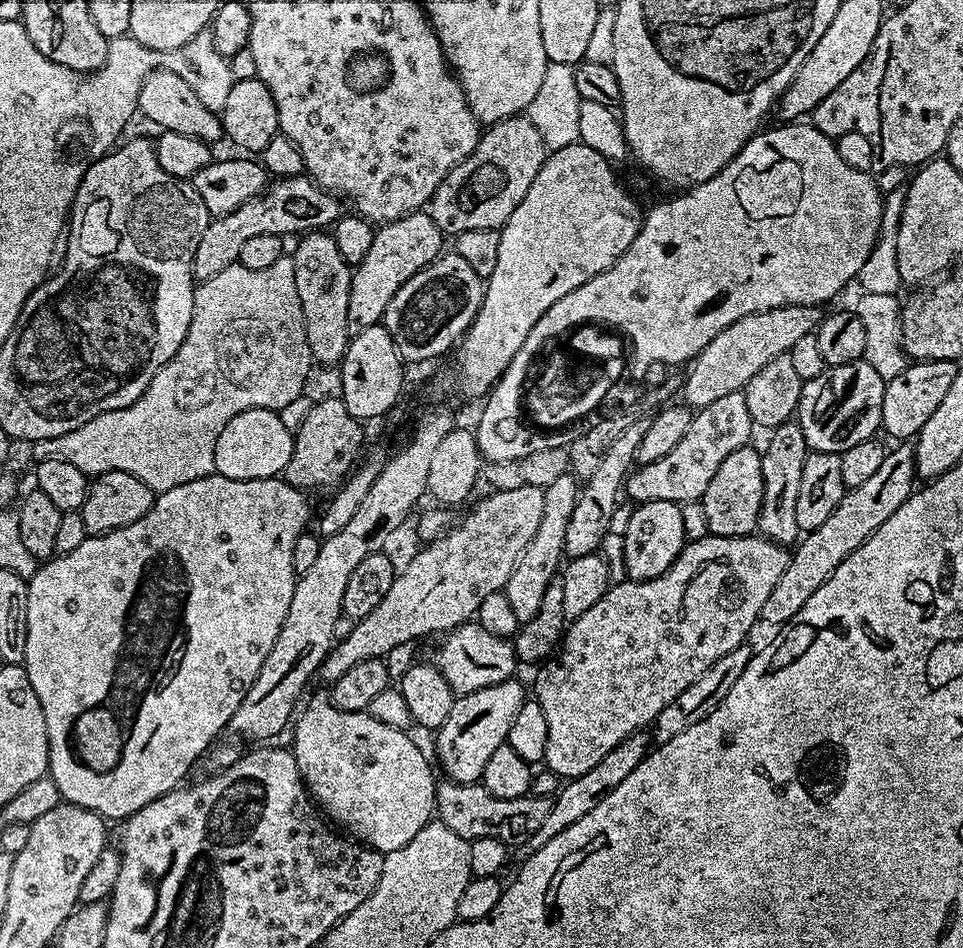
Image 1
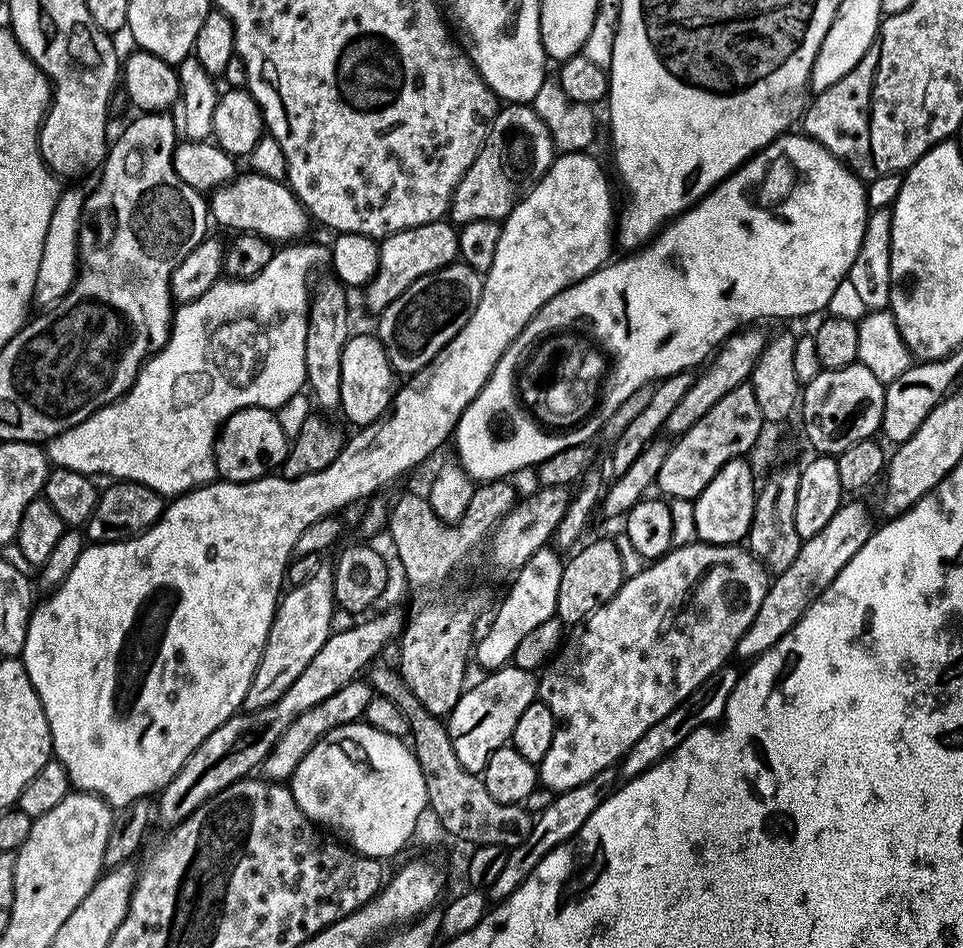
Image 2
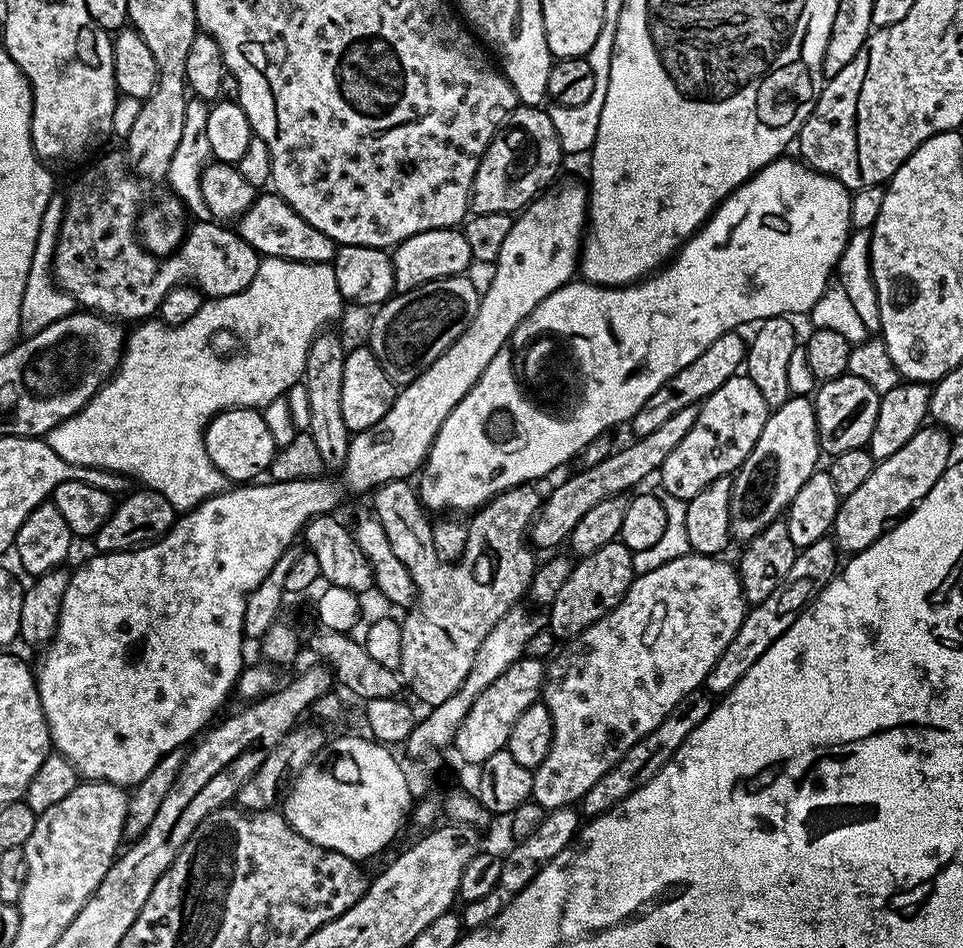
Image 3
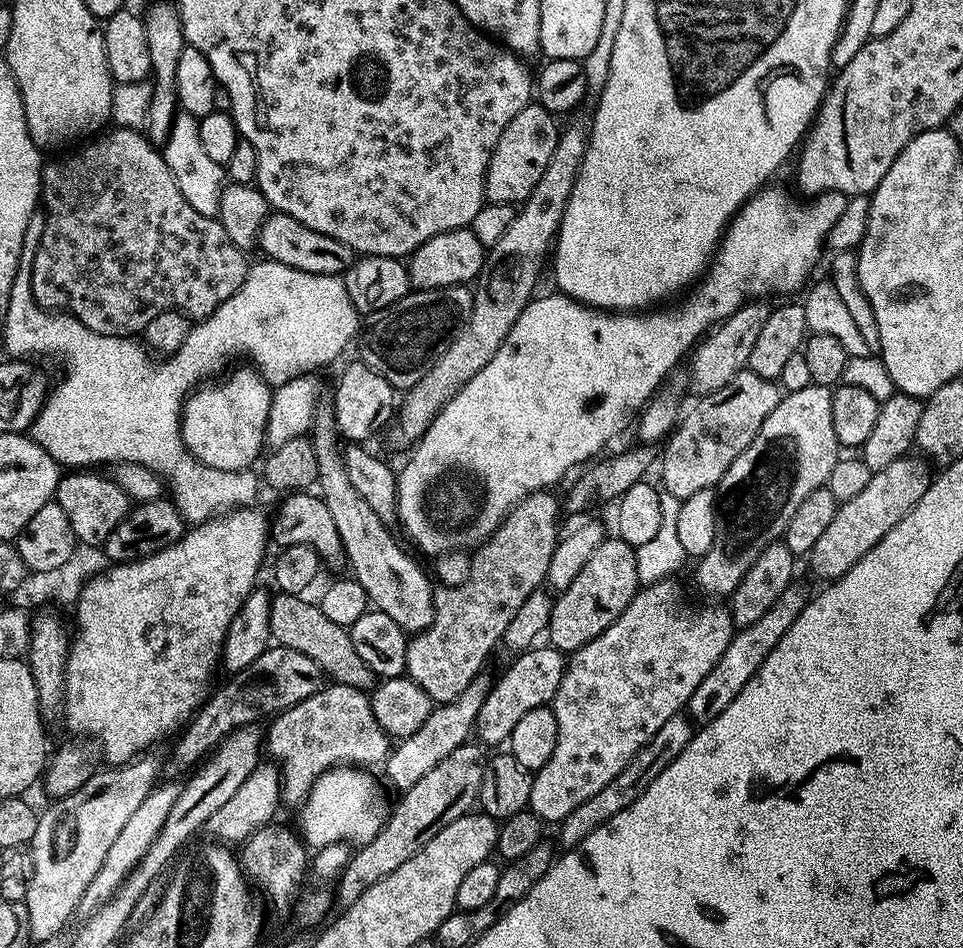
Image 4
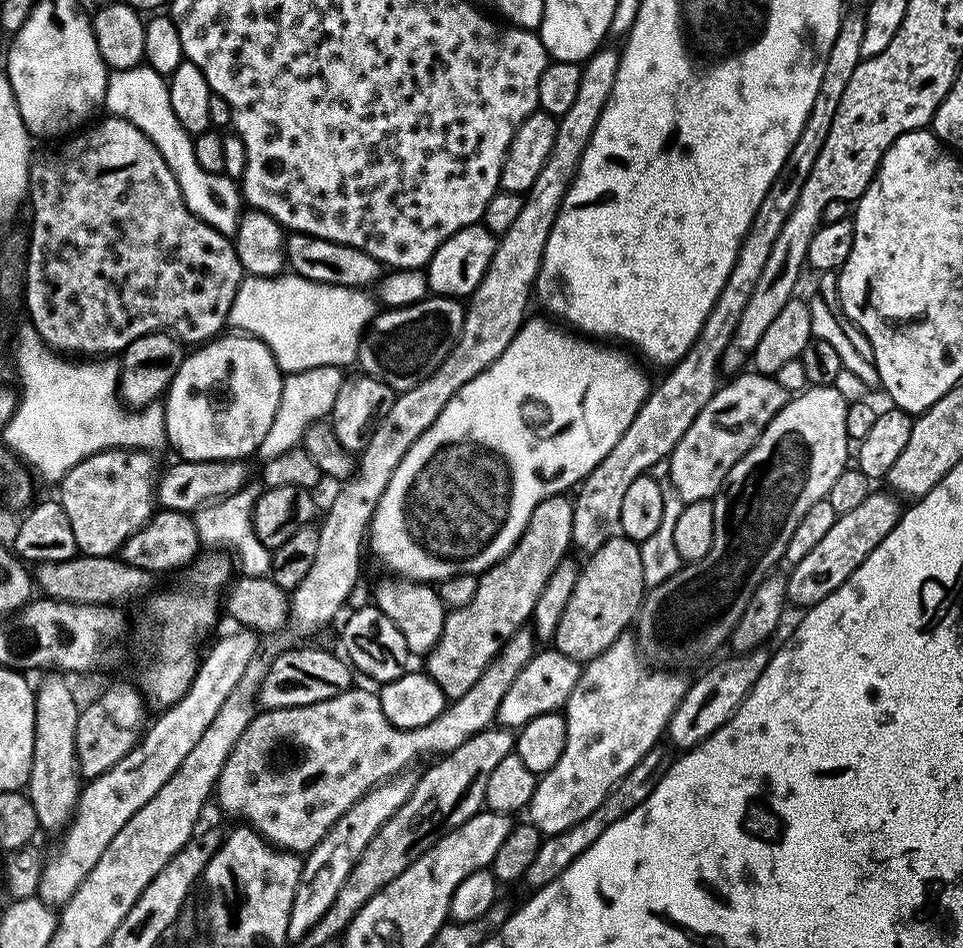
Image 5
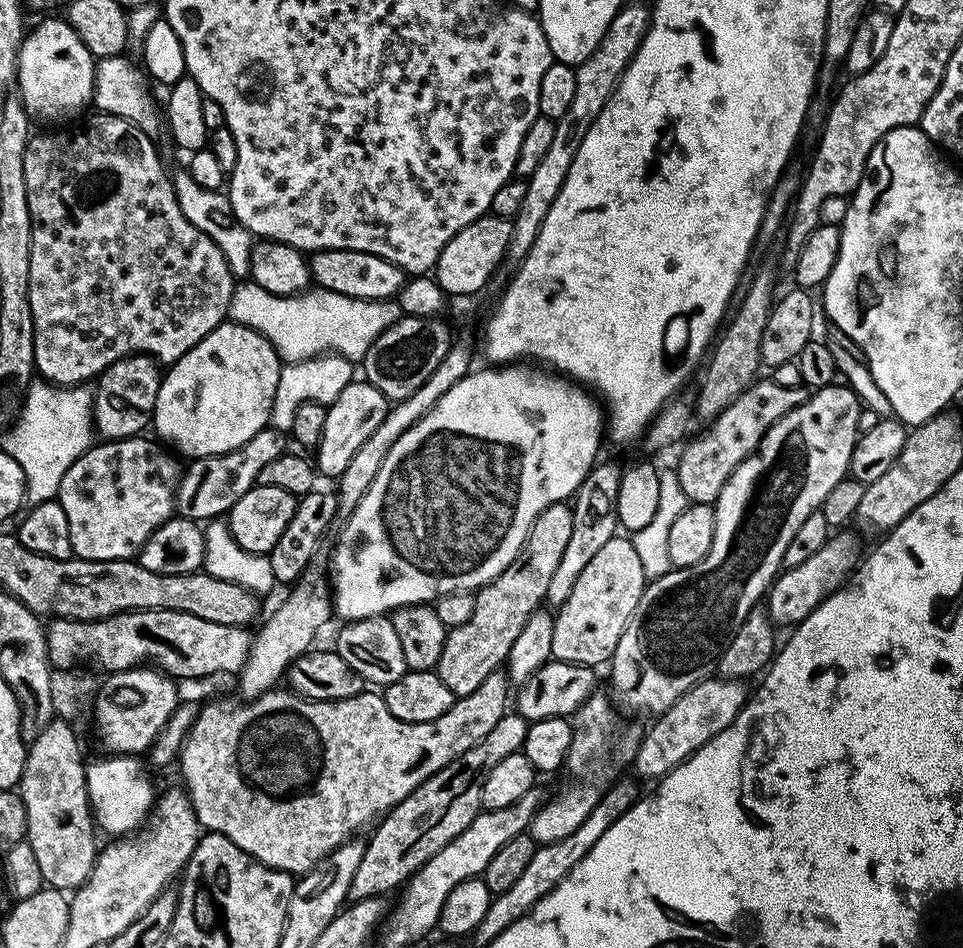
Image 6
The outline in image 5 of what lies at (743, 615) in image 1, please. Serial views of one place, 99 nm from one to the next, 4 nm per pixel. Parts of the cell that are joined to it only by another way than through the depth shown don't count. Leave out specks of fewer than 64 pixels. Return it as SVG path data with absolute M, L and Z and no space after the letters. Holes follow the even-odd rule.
M631 635L619 636L602 654L587 661L581 667L578 682L574 682L574 690L570 690L570 698L562 709L566 722L566 746L562 750L562 758L554 762L550 771L543 773L536 781L536 789L526 809L527 819L544 836L553 836L562 830L570 830L586 814L598 810L602 802L610 794L612 787L648 753L651 748L661 743L667 733L668 723L678 710L682 698L688 692L689 677L680 670L665 670L649 666L640 649L636 647Z

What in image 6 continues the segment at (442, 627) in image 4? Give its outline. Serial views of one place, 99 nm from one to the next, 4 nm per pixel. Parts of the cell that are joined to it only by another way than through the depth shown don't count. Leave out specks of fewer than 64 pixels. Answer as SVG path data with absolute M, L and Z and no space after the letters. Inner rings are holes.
M567 503L552 504L536 516L519 556L502 574L475 593L474 614L470 622L448 629L448 637L442 646L442 658L435 666L435 673L446 682L453 697L474 694L490 674L507 661L515 639L526 626L527 619L545 603L550 590L550 578L562 554L566 542L570 542L570 530L574 530L572 509Z

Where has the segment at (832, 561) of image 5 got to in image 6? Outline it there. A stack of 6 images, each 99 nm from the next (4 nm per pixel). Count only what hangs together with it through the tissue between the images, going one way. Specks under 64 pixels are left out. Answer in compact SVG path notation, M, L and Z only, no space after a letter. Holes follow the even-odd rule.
M840 530L829 535L826 546L818 550L811 558L806 558L802 566L784 568L772 582L772 587L766 593L766 611L772 623L777 626L795 626L801 624L805 618L825 598L832 595L851 577L858 561L861 559L860 544L852 530Z

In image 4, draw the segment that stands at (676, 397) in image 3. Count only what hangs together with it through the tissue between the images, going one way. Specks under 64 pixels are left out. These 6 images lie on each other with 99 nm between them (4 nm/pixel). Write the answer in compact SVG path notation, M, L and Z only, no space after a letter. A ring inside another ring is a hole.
M764 302L743 304L737 312L720 321L697 343L687 361L688 376L692 379L693 397L709 396L714 394L714 390L722 390L722 386L726 386L730 378L747 369L748 359L754 351L754 341L757 340L769 311L769 305L764 305Z

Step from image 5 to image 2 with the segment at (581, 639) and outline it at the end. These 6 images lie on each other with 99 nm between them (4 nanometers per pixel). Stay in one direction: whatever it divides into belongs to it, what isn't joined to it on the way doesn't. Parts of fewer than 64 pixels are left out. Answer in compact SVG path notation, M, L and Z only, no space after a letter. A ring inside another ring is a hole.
M615 539L590 540L583 546L577 547L569 555L573 555L572 557L567 557L562 570L555 617L564 626L583 624L590 614L594 614L594 610L598 610L603 604L610 602L610 598L614 598L614 594L618 594L618 590L625 582L622 554L618 552Z

